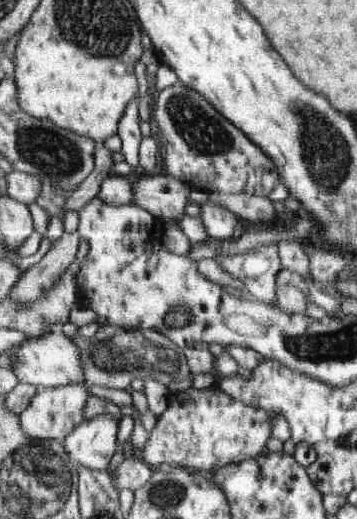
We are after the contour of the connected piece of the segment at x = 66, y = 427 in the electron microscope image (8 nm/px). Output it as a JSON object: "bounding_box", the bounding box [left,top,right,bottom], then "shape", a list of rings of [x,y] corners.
{"bounding_box":[20,384,91,441],"shape":[[[69,384],[59,388],[44,387],[31,399],[29,408],[20,414],[20,423],[25,434],[39,439],[59,439],[64,441],[85,418],[86,406],[91,396],[86,384]]]}

